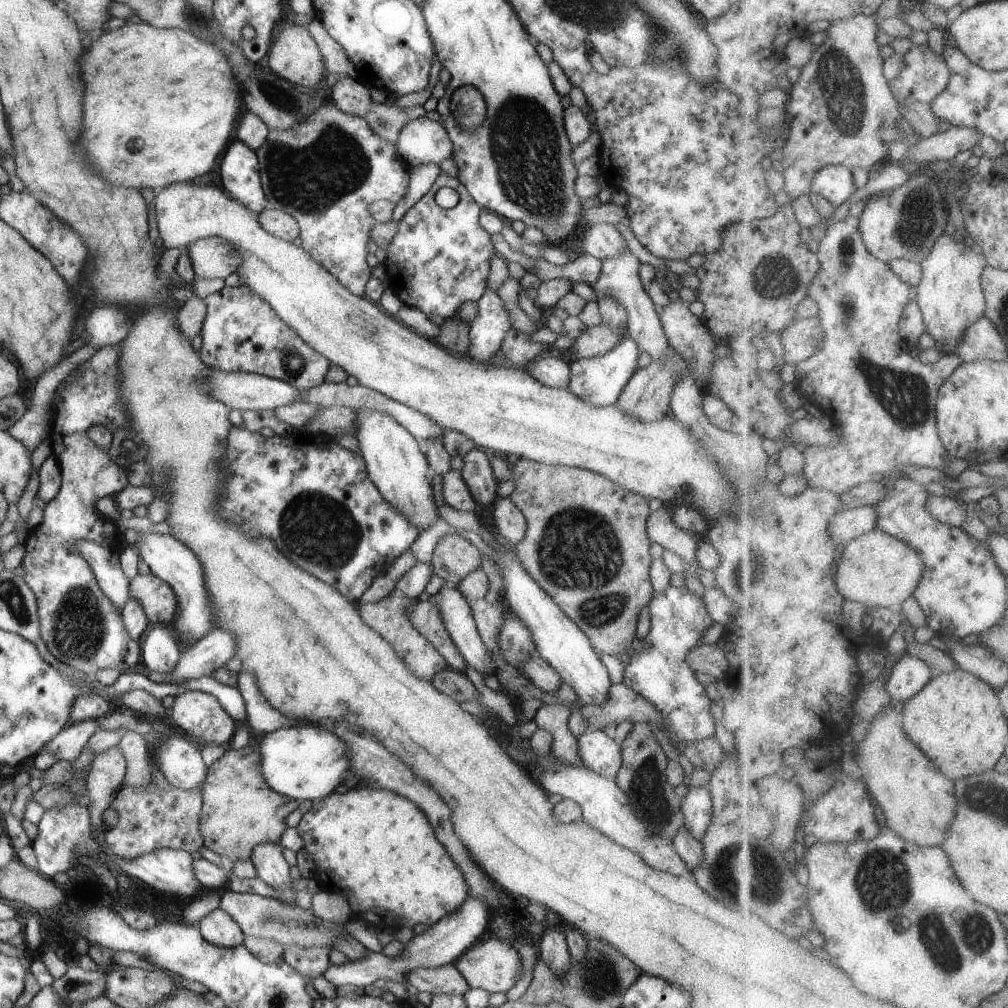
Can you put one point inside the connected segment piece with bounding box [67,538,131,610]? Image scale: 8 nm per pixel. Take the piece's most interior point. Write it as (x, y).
(105, 564)

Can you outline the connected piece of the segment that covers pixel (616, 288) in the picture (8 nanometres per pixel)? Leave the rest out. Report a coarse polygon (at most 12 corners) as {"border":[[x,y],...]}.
{"border":[[634,253],[602,261],[597,298],[627,310],[628,336],[653,361],[674,353]]}

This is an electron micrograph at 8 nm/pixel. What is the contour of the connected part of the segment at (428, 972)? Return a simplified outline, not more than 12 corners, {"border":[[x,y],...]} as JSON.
{"border":[[452,965],[405,974],[420,993],[463,997],[471,986]]}

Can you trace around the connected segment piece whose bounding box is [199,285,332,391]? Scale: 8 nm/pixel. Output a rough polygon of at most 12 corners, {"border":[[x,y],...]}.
{"border":[[248,285],[205,299],[202,362],[300,391],[330,362]]}

